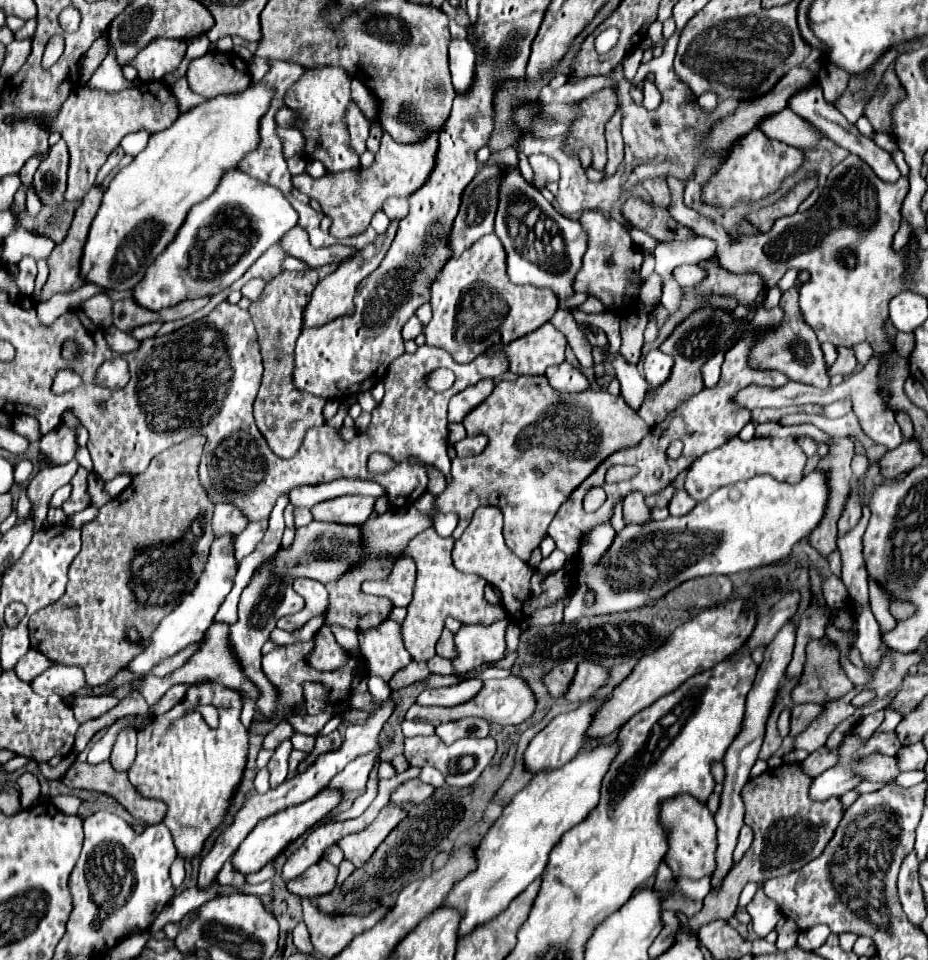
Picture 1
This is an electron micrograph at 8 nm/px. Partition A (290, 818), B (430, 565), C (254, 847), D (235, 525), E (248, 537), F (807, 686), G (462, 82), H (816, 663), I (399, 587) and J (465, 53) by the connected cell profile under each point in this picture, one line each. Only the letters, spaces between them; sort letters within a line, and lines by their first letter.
A C
B
D
E
F H
G J
I

